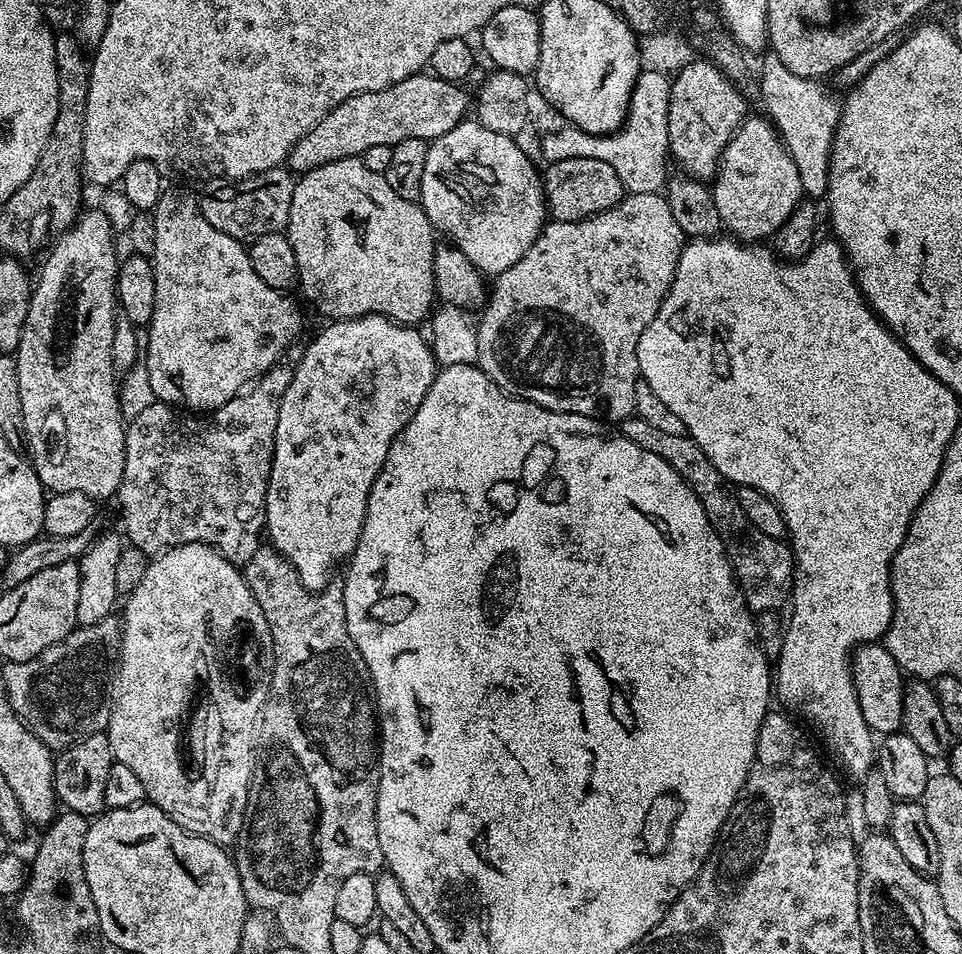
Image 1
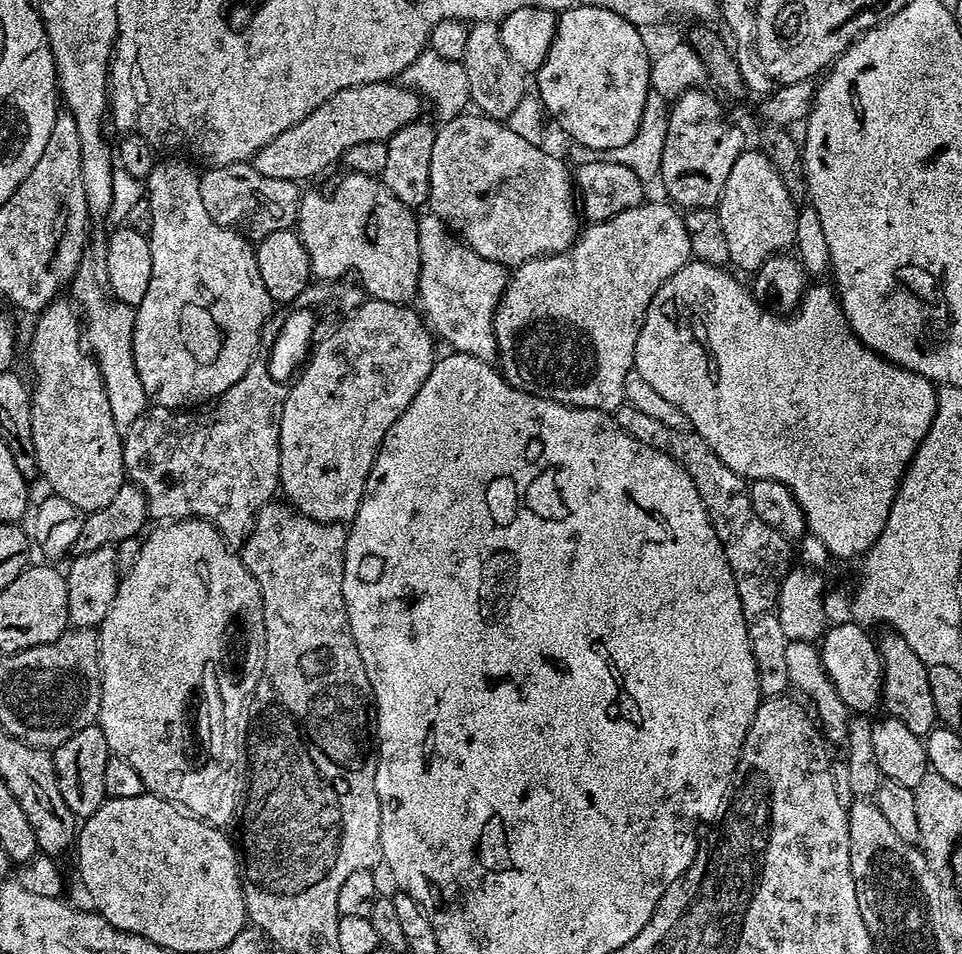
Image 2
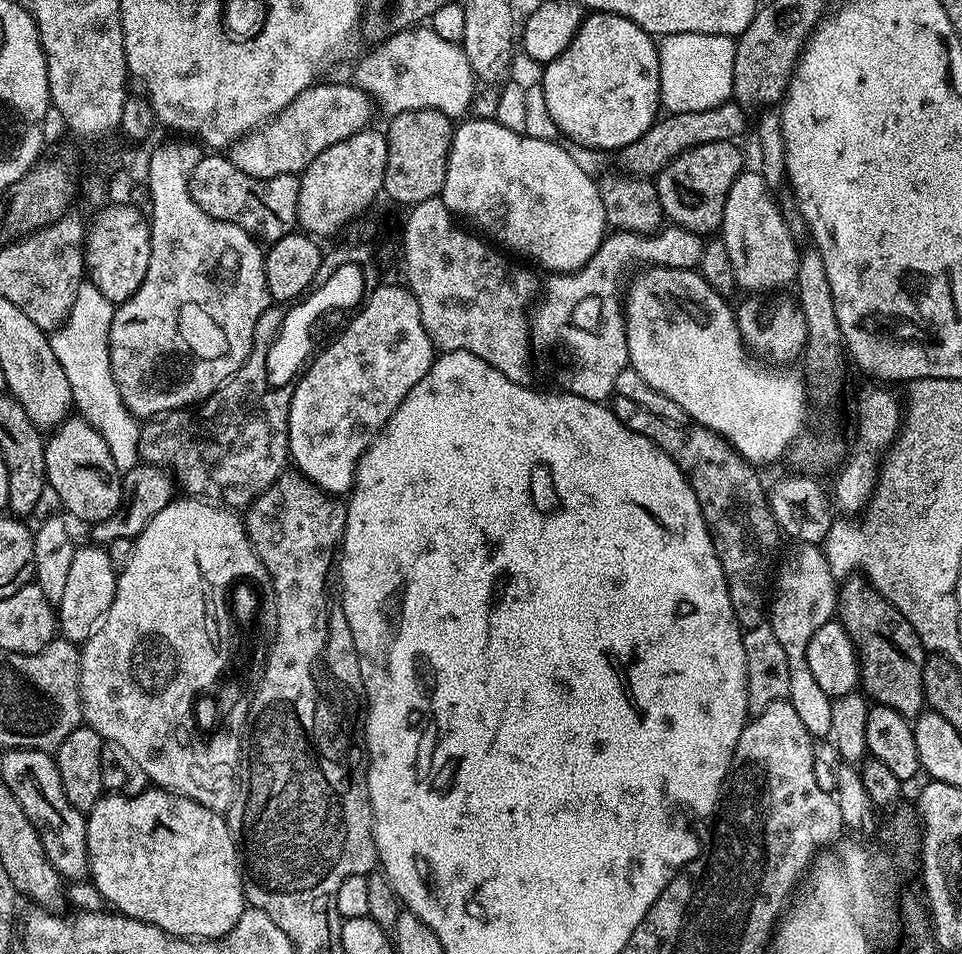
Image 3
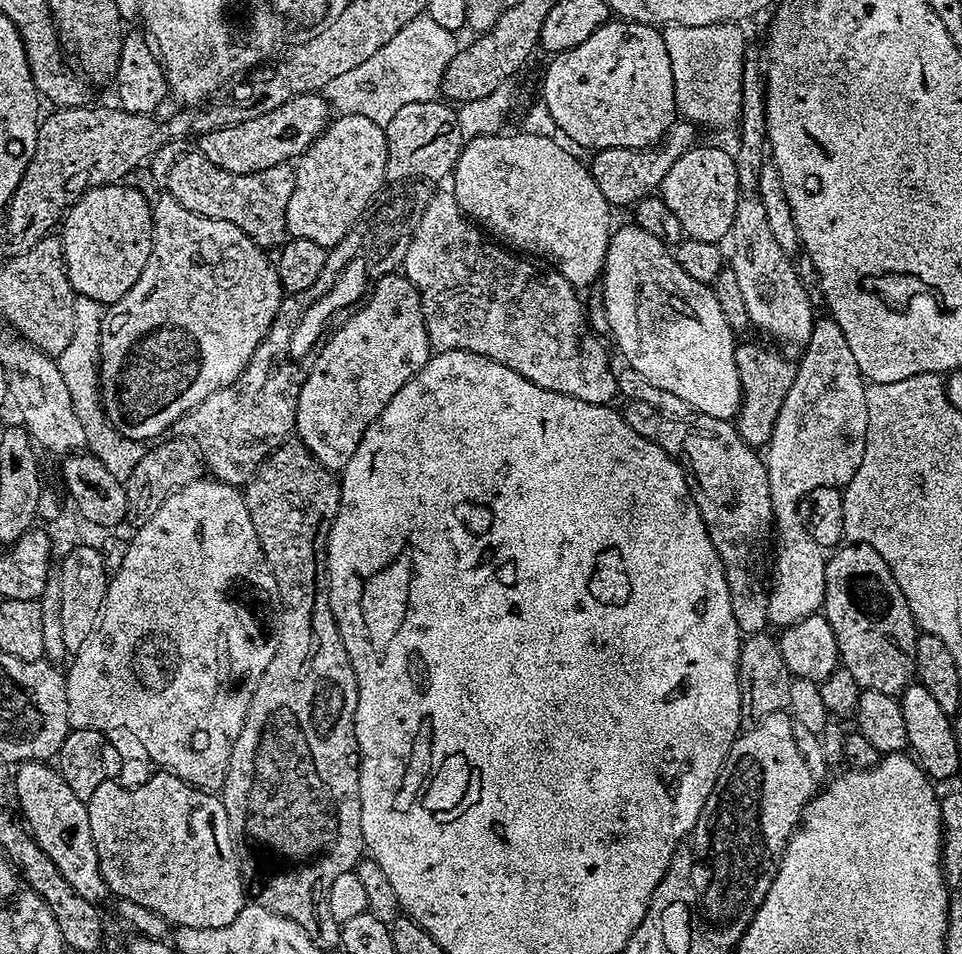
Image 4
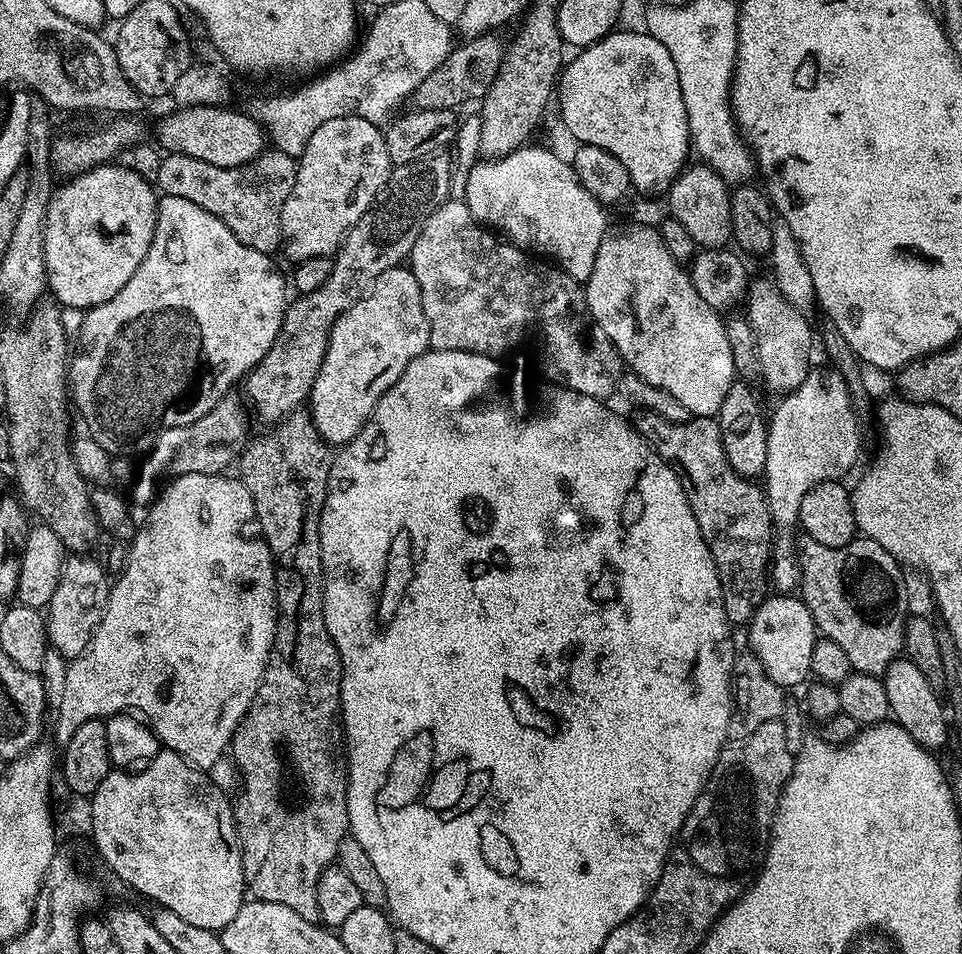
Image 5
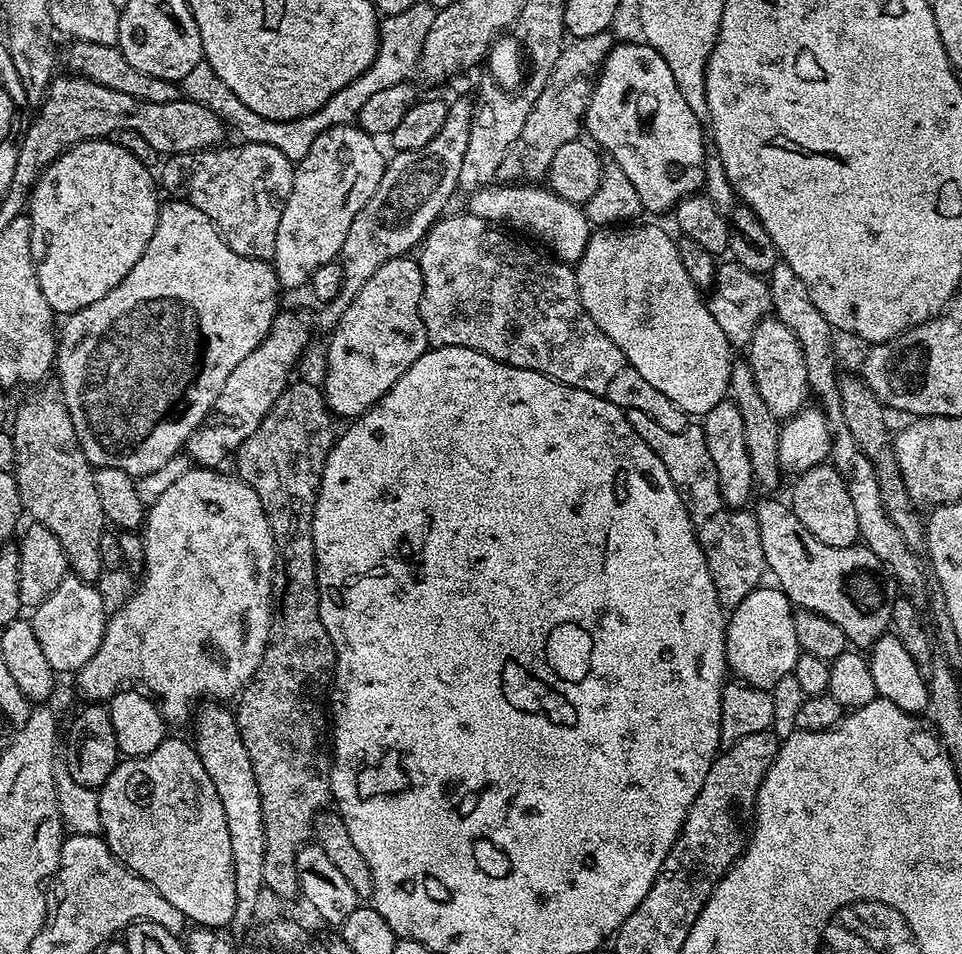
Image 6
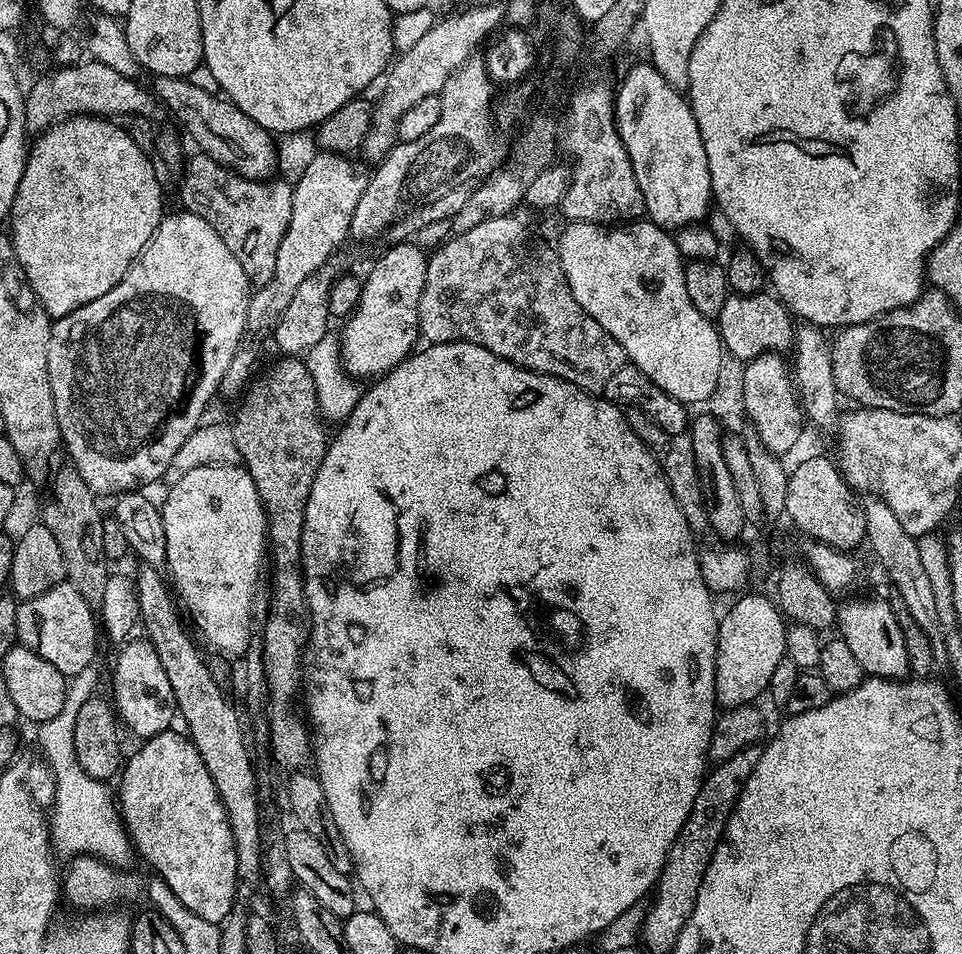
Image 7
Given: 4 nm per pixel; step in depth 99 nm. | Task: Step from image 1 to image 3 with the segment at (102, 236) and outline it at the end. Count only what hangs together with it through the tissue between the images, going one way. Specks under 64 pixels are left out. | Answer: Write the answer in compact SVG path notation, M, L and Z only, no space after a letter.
M72 414L56 425L47 437L44 457L47 487L56 491L57 498L64 503L63 511L69 517L77 516L80 520L88 520L89 525L94 525L110 518L122 507L122 473L115 468L102 434L84 420L83 416Z

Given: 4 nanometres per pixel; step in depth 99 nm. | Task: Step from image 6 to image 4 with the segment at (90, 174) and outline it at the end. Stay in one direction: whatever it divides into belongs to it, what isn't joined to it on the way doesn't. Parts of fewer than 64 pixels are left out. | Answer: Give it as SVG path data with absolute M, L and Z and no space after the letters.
M126 182L103 184L91 188L72 203L72 207L62 217L58 239L64 247L64 269L77 297L94 299L101 306L107 306L118 302L118 298L122 298L122 294L126 294L126 290L130 290L130 286L138 282L152 253L153 211L153 205L149 200Z

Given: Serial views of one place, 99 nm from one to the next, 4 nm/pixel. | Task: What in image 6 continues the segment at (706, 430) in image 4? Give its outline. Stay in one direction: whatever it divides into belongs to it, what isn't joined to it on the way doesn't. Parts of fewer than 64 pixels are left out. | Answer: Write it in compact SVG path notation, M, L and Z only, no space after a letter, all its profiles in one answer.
M630 410L627 414L638 438L642 438L642 442L646 442L646 446L650 446L658 458L662 458L662 466L666 466L666 474L670 474L690 514L696 541L704 551L720 607L725 610L736 608L746 594L761 587L763 580L760 579L766 576L768 566L762 554L762 534L758 534L755 511L733 510L722 498L718 470L714 470L714 458L710 458L710 450L706 450L704 430L699 423L692 422L687 428L671 432L638 410Z

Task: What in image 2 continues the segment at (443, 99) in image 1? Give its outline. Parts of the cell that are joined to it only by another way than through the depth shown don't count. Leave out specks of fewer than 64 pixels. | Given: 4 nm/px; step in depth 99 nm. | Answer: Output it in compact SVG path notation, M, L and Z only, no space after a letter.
M379 80L369 84L359 84L346 90L338 90L322 106L318 106L302 122L290 126L290 130L282 130L274 142L262 146L256 155L252 157L250 163L253 168L258 170L258 174L266 174L266 178L282 178L283 180L295 180L305 182L311 176L316 176L319 172L324 172L332 163L339 161L350 146L358 146L361 142L378 142L379 140L388 141L402 126L417 123L421 119L420 104L421 97L412 89L403 86L400 82L389 82Z

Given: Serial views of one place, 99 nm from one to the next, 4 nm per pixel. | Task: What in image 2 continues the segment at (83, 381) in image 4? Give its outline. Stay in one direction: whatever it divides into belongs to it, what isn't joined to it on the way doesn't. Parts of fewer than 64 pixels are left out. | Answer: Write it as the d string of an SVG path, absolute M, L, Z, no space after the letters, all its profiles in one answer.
M105 233L99 239L92 236L83 250L82 261L79 262L78 270L75 271L68 290L73 301L80 307L85 322L84 338L103 375L115 424L122 430L126 430L133 424L135 418L147 411L148 399L133 360L135 307L110 299L107 291L99 286L95 277L98 271L106 270L108 254L108 236Z

